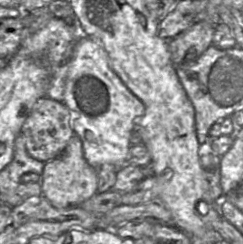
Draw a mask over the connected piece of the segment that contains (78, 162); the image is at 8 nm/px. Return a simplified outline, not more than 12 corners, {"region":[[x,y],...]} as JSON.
{"region":[[73,135],[46,162],[42,196],[57,208],[97,192],[97,170]]}

